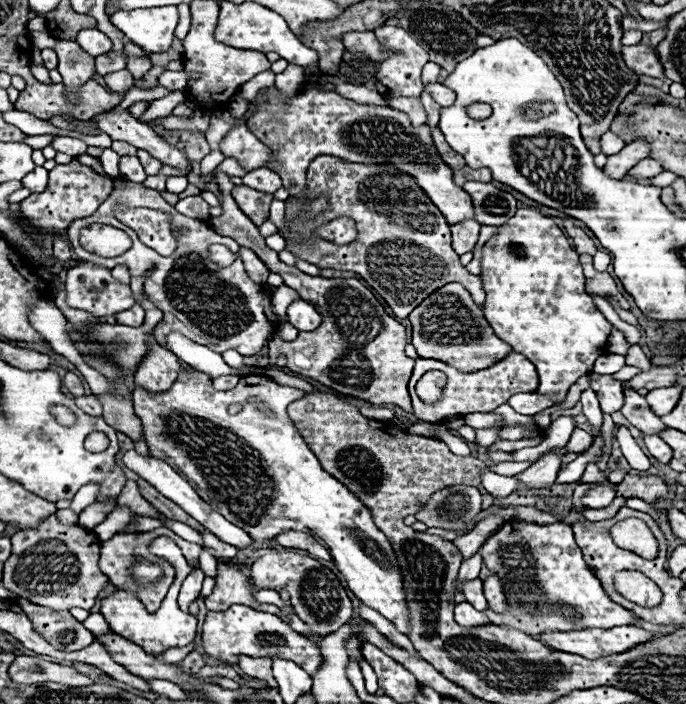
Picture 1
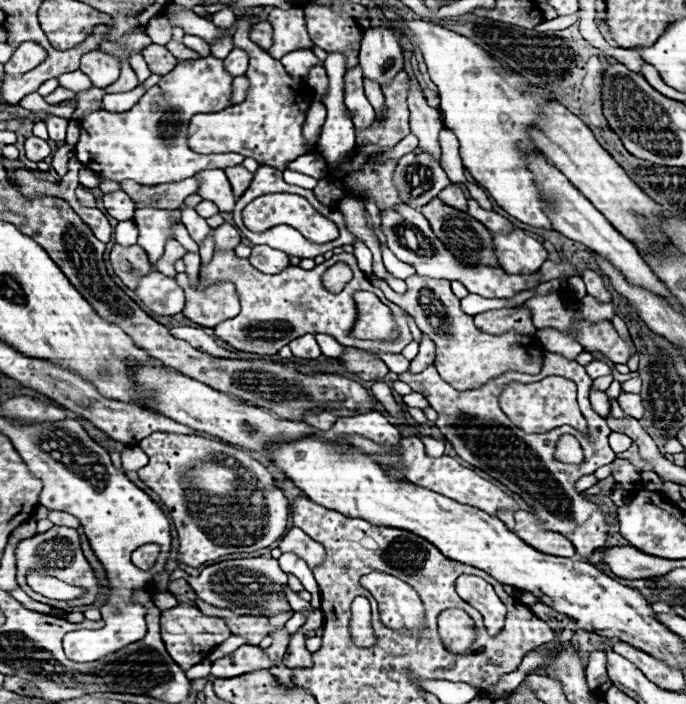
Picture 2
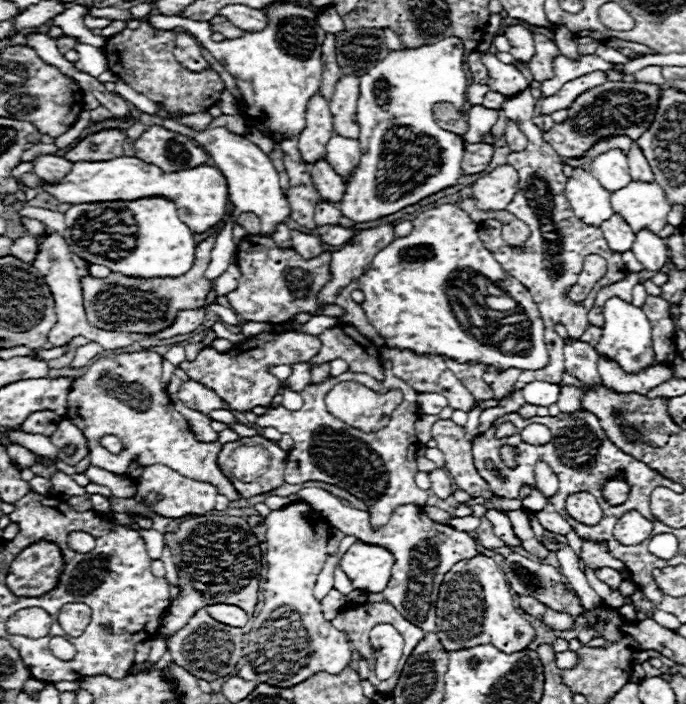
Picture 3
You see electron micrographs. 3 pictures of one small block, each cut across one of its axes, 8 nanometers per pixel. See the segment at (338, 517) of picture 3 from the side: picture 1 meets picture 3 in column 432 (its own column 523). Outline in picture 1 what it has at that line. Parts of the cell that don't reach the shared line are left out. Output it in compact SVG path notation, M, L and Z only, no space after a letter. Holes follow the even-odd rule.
M510 520L500 526L480 548L484 564L502 576L506 596L514 608L508 614L486 610L492 624L508 624L526 634L542 634L546 630L582 630L582 628L614 628L622 624L638 624L638 618L612 602L600 582L590 574L582 560L582 552L572 536L572 528L554 524L532 524ZM564 604L564 606L554 606Z

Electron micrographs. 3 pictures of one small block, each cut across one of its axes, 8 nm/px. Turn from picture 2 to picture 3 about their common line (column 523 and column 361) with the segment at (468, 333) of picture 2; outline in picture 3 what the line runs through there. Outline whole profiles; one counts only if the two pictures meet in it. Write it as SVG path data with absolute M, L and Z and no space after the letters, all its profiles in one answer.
M334 326L324 330L320 336L322 348L310 360L310 366L330 362L334 358L344 358L350 366L350 372L364 372L376 380L384 378L384 366L380 362L376 346L360 336L352 326Z

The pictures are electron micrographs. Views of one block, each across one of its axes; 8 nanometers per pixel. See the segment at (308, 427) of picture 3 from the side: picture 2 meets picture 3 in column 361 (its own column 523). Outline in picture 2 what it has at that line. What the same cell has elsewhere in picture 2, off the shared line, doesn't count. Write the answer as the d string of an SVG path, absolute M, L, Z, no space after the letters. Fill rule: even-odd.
M544 352L544 366L542 366L540 374L532 376L532 374L520 374L520 372L506 372L502 376L496 376L494 380L488 380L482 388L474 388L474 390L452 388L438 376L434 366L428 366L426 370L422 370L418 374L404 372L398 376L398 380L406 382L414 392L420 392L430 402L430 406L438 412L436 426L442 430L444 440L452 444L452 448L456 450L456 454L462 460L488 472L492 478L496 478L504 486L508 486L514 494L522 496L522 500L534 508L534 516L544 524L544 528L564 534L574 544L578 556L586 558L596 548L604 548L608 526L610 526L606 522L606 514L598 508L598 504L582 498L574 490L574 482L580 476L594 474L600 466L606 466L616 458L616 454L608 446L608 436L612 430L608 428L606 420L592 410L592 406L588 402L592 378L586 374L584 366L580 366L578 362L572 362L560 354ZM542 376L566 376L568 380L574 380L577 387L578 404L588 422L586 434L582 434L570 426L562 426L562 428L546 432L546 434L526 434L506 418L506 414L498 406L498 394L500 394L502 386L512 380L518 380L524 384L537 382ZM562 434L572 434L580 440L582 450L584 450L584 464L560 464L554 458L554 446Z

